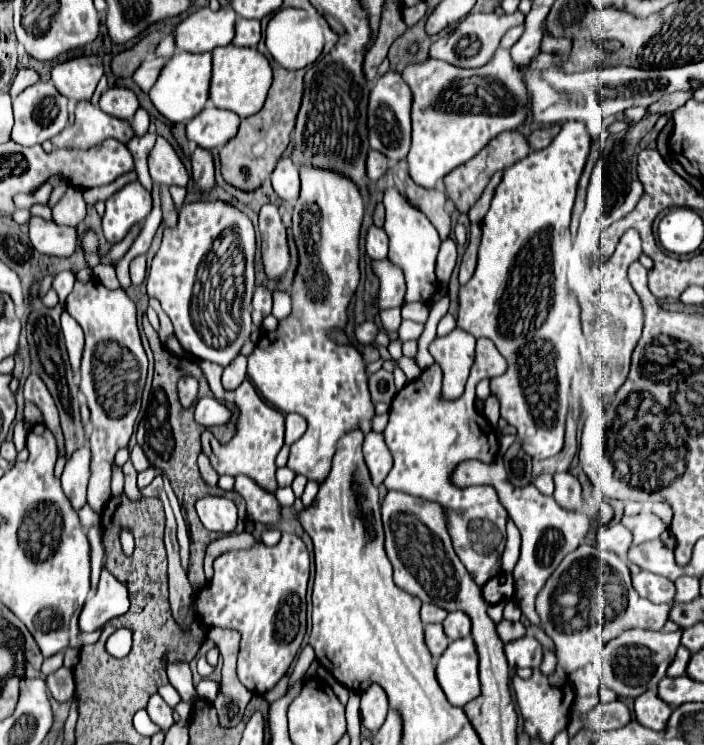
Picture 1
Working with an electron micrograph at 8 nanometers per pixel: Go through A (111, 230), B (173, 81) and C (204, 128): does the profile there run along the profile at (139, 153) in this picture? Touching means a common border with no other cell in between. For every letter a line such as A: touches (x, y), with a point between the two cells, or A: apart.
A: touches (143, 185)
B: apart
C: apart

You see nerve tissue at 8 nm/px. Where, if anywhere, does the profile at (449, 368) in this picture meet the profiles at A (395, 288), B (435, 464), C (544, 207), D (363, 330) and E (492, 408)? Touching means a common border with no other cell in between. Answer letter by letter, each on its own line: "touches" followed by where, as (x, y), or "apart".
A: apart
B: touches (466, 379)
C: touches (467, 332)
D: apart
E: apart

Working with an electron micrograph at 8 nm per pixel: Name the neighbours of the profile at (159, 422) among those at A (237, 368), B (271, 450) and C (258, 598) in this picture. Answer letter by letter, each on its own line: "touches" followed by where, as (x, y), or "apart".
A: apart
B: touches (199, 367)
C: touches (202, 587)

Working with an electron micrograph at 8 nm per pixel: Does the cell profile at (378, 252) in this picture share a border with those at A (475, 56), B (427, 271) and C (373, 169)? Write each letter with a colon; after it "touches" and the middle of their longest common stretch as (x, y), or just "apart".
A: apart
B: touches (387, 239)
C: apart

